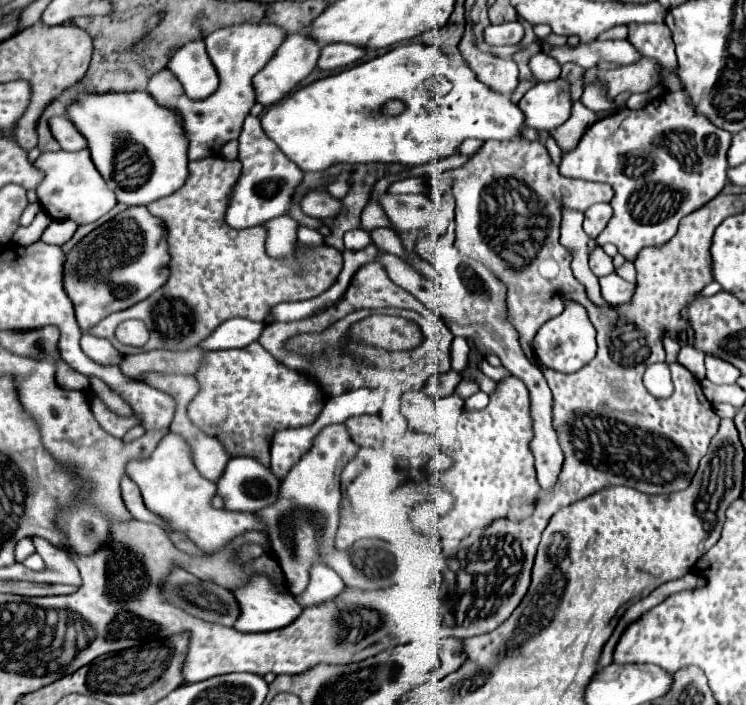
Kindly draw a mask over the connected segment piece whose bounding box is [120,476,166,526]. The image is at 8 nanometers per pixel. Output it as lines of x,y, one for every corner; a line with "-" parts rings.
122,476
120,490
122,490
122,500
124,500
126,508
128,508
128,512
130,512
134,518
144,520
144,522
156,522
156,524
160,524
160,526
166,526
166,522
164,522
160,516
152,514
152,512
144,506
138,486
136,486
128,476

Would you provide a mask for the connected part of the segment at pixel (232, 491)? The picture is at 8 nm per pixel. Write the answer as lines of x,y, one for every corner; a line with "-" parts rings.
236,456
236,458
230,458
230,462
226,464
226,470
224,470
222,478
216,482
216,486
218,486
218,494
224,498
226,510
258,512
276,502
278,490
280,490
280,480
270,472
270,468
266,468
258,460
254,460
250,456

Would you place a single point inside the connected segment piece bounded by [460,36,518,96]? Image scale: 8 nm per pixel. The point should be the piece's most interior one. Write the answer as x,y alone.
501,74

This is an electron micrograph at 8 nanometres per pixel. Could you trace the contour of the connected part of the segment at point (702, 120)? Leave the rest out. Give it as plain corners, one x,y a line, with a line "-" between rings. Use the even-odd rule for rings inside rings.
676,90
650,100
642,110
622,108
616,114
596,120
582,134
576,148
572,148
570,152
562,152
560,174
566,178
584,178
612,186
614,200
610,202
610,206
614,208
614,216
596,240
600,246
612,242
626,260
634,260
642,248
660,246
670,240
684,216
702,208
722,192
722,188
726,186
726,154
730,142
730,132
716,128
714,124
710,124
710,120
706,120
706,116
694,114
690,100
686,100
682,90

